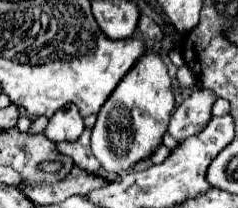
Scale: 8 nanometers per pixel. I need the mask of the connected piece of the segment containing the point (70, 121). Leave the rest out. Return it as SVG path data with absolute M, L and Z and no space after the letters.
M75 106L59 110L47 124L45 136L51 138L51 142L75 142L83 132L83 118L79 118L79 110Z

